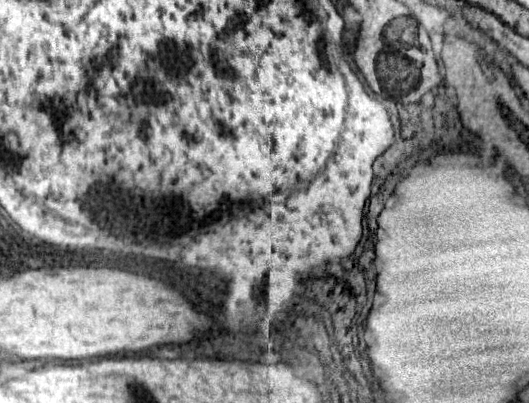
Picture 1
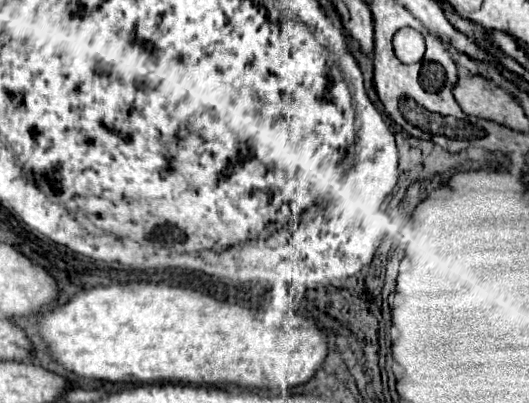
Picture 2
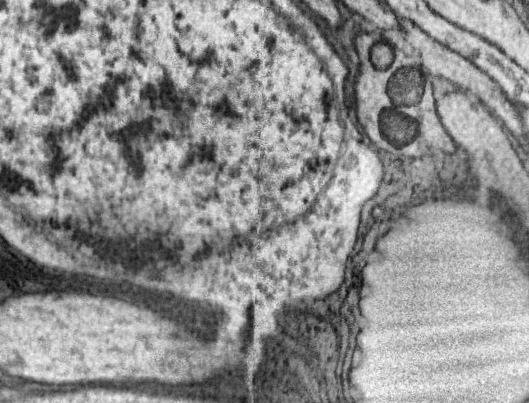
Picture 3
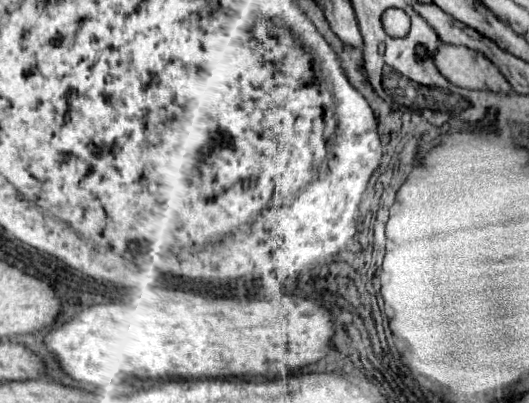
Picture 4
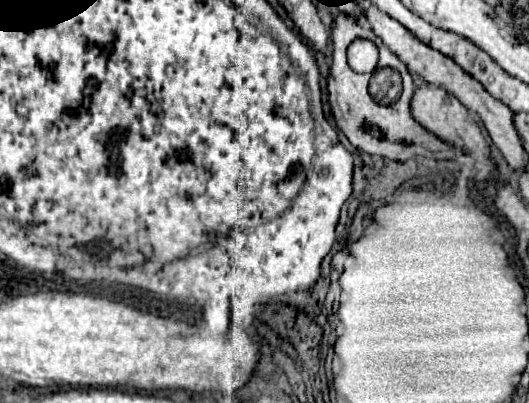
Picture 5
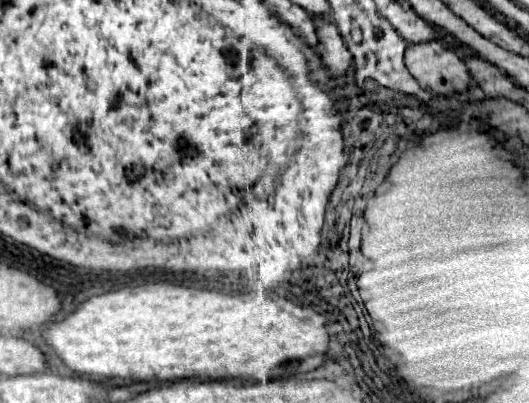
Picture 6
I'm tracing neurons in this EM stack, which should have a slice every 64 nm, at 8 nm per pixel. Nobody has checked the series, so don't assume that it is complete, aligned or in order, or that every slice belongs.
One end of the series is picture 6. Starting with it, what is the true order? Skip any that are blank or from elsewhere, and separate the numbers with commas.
6, 4, 2, 5, 3, 1

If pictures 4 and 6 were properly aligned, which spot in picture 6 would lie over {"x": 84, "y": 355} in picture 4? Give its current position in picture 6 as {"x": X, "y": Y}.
{"x": 67, "y": 347}

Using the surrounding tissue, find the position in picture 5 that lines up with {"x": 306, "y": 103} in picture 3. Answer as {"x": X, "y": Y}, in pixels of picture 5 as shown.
{"x": 285, "y": 105}

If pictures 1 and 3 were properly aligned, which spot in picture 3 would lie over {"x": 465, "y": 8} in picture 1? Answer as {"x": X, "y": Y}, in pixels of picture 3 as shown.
{"x": 467, "y": 69}

